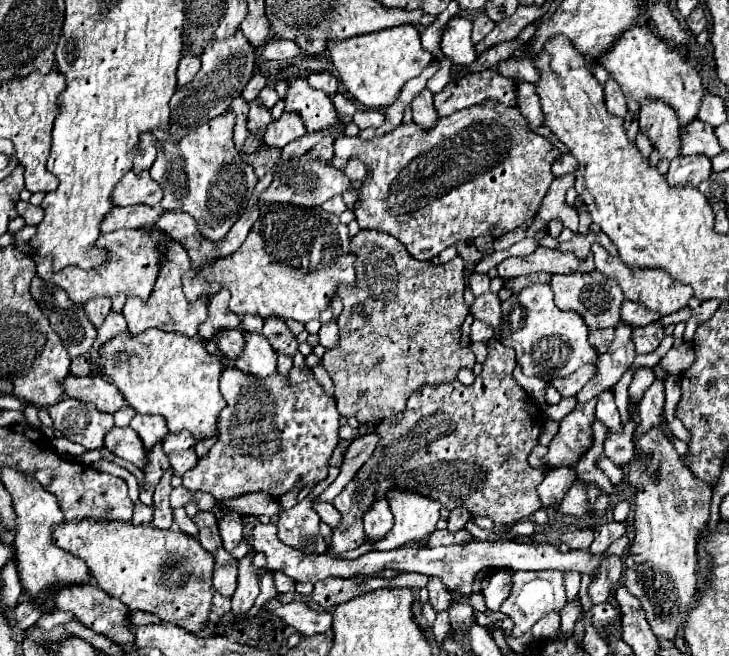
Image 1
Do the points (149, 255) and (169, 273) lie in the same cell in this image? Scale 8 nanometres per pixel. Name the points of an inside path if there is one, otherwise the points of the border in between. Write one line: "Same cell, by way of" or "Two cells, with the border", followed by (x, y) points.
Two cells, with the border (151, 294), (154, 288), (154, 283), (156, 283), (158, 271), (160, 270), (161, 256), (164, 256), (165, 248), (167, 248), (168, 237)

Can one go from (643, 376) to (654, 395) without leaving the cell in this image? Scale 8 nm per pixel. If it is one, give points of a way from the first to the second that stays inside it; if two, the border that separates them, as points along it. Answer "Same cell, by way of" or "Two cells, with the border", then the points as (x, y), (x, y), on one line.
Two cells, with the border (636, 405), (642, 400), (644, 391), (652, 385), (655, 378)

